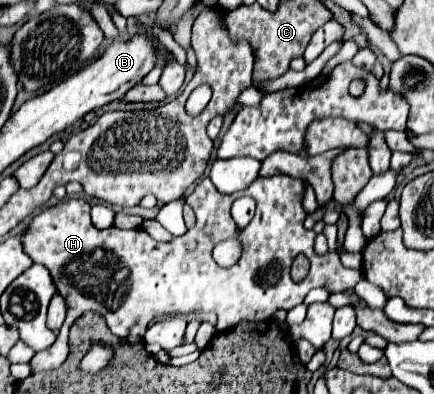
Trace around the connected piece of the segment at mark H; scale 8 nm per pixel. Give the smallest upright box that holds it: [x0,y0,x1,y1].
[21,174,363,372]

